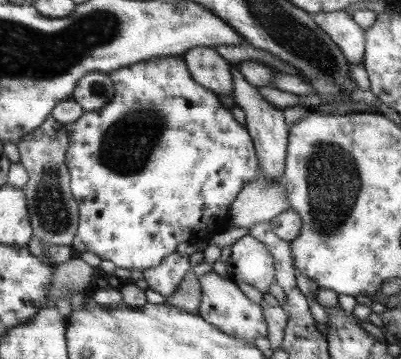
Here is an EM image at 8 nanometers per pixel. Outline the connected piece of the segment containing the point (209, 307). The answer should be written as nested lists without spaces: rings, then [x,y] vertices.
[[[213,270],[197,278],[202,291],[202,302],[198,309],[201,317],[238,340],[254,343],[256,337],[268,337],[268,323],[262,314],[261,306],[251,302],[241,292],[238,284]]]

